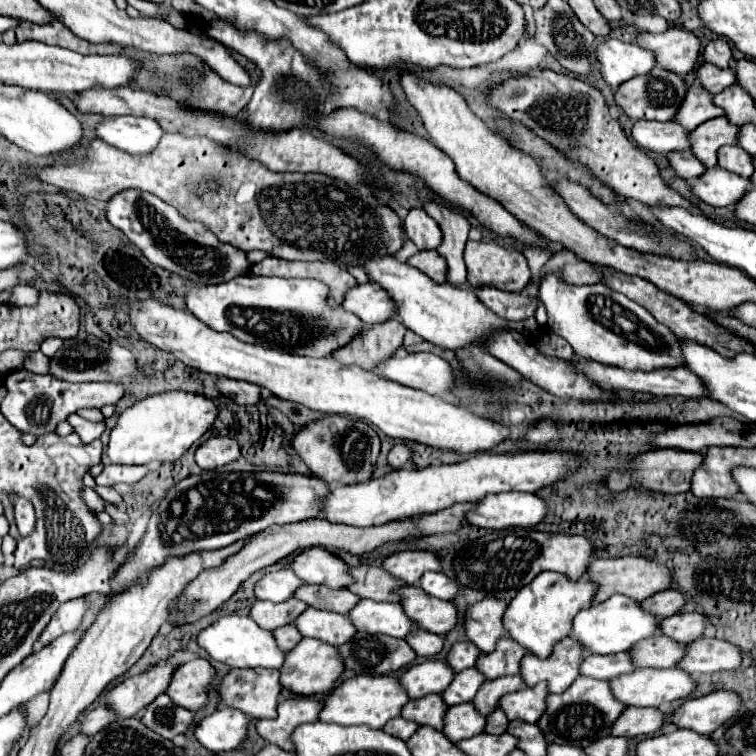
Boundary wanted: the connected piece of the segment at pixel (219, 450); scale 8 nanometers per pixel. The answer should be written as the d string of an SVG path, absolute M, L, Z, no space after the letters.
M213 436L207 442L203 442L195 452L195 462L203 470L215 470L219 466L225 466L241 456L241 448L235 438L229 436Z

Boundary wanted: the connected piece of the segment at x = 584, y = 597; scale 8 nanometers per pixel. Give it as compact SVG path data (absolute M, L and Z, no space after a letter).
M541 572L535 576L535 580L527 586L523 586L515 598L509 602L507 612L503 614L503 626L515 642L523 644L527 652L547 658L561 638L565 638L571 632L571 620L573 616L591 606L591 600L595 596L595 584L587 580L567 580L559 572Z

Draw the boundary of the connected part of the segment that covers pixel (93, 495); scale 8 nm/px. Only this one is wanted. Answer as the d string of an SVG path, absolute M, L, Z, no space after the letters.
M83 488L83 500L91 512L103 512L103 500L93 488Z

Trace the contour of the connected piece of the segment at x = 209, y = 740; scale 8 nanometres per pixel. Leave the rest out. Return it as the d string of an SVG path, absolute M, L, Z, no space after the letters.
M219 706L211 716L203 718L193 734L201 746L209 752L227 752L235 750L247 736L247 716L235 708Z

